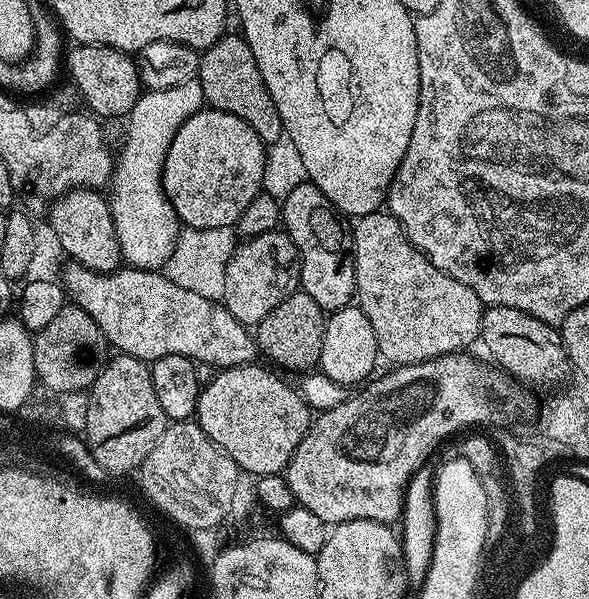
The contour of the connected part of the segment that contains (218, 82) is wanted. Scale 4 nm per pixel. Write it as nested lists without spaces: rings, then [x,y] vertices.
[[[226,32],[211,48],[200,54],[196,76],[201,80],[205,105],[243,119],[243,123],[247,123],[247,127],[251,127],[266,146],[271,146],[283,137],[279,111],[263,83],[263,75],[259,75],[259,63],[255,63],[251,47],[244,36],[234,33]]]

